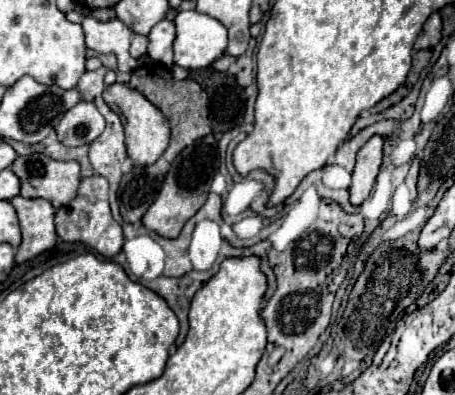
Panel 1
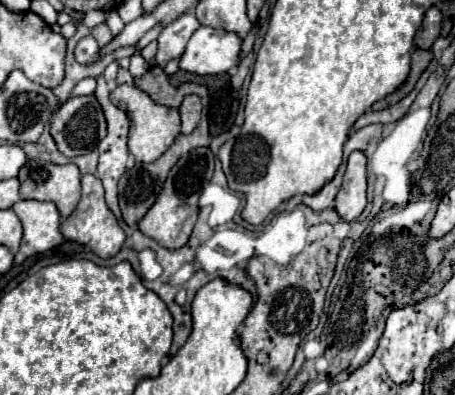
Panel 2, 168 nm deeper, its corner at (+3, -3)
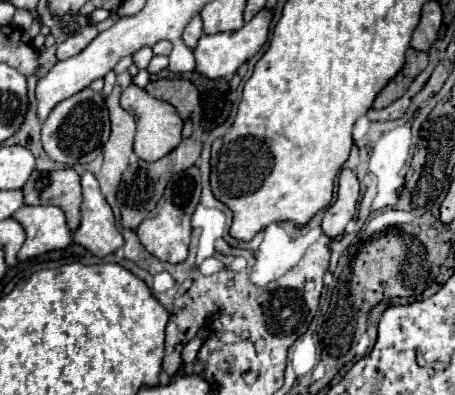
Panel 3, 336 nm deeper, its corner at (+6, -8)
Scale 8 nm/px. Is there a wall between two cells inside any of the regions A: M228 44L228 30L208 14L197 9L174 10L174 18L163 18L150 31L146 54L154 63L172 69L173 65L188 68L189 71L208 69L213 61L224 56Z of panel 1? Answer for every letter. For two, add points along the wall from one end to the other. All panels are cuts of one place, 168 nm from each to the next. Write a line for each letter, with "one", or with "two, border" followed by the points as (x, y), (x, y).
A: two, border (172, 20), (174, 26), (172, 60), (174, 64)

